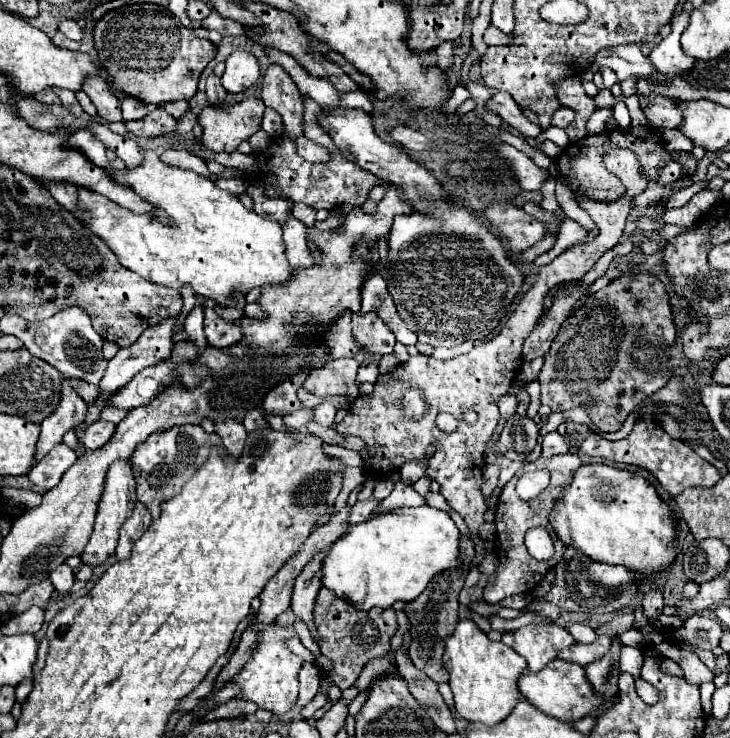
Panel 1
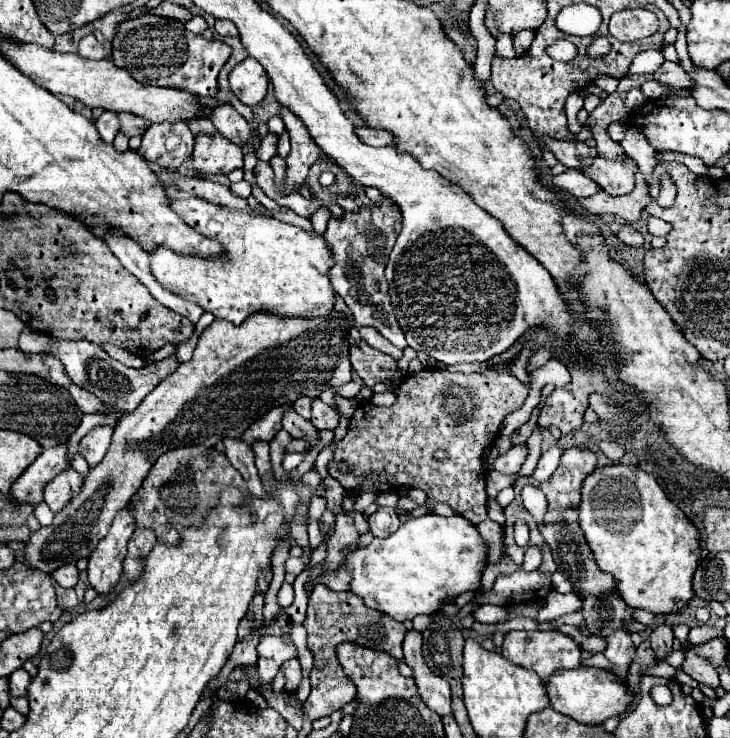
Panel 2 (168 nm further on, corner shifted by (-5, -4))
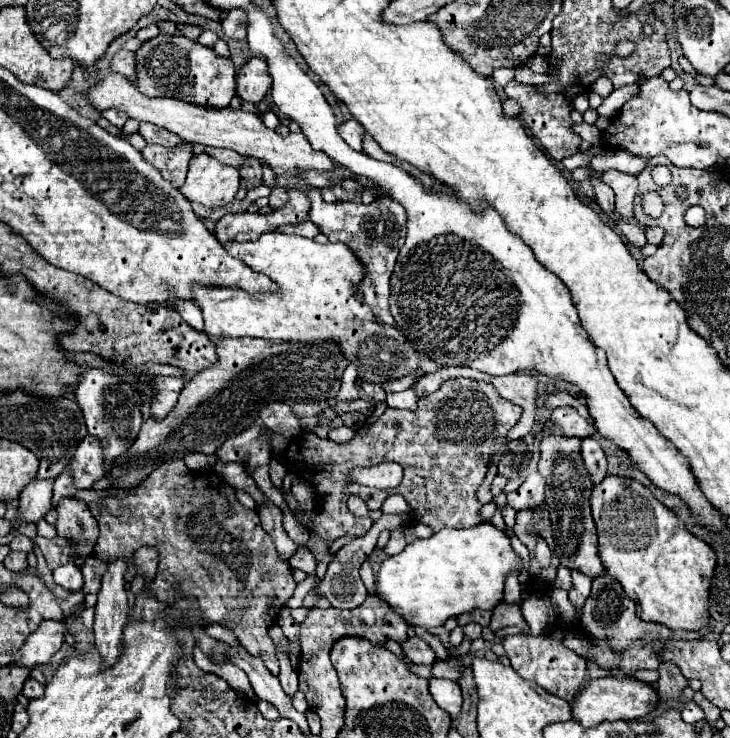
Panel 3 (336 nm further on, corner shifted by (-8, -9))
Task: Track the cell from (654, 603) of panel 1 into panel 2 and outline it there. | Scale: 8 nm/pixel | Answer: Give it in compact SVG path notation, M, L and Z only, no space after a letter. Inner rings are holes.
M656 626L652 630L652 648L656 654L656 660L664 660L666 656L672 654L672 626Z

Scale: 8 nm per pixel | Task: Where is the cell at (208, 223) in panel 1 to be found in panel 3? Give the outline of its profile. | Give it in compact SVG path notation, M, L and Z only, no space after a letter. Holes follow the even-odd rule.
M263 233L255 241L229 241L223 245L229 255L237 255L245 265L257 273L265 273L273 279L279 289L273 293L247 293L239 287L193 287L193 303L203 311L205 333L213 337L263 337L271 341L305 341L313 343L317 339L335 339L341 343L343 353L349 361L357 365L357 373L367 381L393 381L407 373L413 373L419 365L419 353L403 339L403 335L393 327L383 327L375 323L371 309L363 309L363 301L357 297L357 281L363 277L363 267L359 259L343 243L317 243L301 235L285 233Z

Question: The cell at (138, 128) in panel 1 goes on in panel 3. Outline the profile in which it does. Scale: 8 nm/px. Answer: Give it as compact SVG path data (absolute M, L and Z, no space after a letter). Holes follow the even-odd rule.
M179 143L173 147L163 145L147 145L143 151L143 159L151 163L155 169L161 171L161 175L173 183L175 189L181 189L187 175L187 165L193 157L193 145L191 143Z

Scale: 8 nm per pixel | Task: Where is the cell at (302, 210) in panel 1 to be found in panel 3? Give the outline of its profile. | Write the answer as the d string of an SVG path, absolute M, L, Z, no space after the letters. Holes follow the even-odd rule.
M273 187L273 189L271 189L271 195L269 195L269 205L271 205L271 207L281 207L283 203L287 203L285 187Z

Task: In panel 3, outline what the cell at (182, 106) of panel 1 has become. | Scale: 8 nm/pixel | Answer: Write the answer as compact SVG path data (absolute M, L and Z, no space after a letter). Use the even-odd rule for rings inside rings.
M197 145L195 147L197 151L205 151L205 153L211 153L211 157L217 157L221 163L225 163L225 165L233 165L233 167L241 167L241 163L243 163L243 157L237 153L237 151L233 151L233 149L213 149L213 147L205 147L205 145Z

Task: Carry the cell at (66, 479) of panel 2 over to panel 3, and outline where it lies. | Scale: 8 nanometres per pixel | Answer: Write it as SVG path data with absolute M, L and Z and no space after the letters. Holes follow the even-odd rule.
M63 497L55 509L57 509L57 523L55 523L57 535L63 535L73 543L83 543L83 555L75 559L75 565L81 565L83 559L89 553L93 553L93 545L99 535L97 521L91 515L87 503L75 497Z

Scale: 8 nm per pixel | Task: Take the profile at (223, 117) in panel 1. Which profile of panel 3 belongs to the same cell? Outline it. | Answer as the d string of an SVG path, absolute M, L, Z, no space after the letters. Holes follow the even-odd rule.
M199 153L189 163L189 173L181 193L205 207L221 207L229 203L239 189L239 169L219 163L207 153Z

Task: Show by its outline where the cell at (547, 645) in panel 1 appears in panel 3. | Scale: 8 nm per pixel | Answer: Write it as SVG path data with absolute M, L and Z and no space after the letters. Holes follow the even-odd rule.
M509 635L503 641L505 653L511 661L511 667L525 679L535 681L537 685L541 685L543 689L547 689L549 693L555 693L557 697L565 699L565 701L573 701L577 689L581 687L585 673L587 673L587 665L585 659L581 655L577 655L575 651L567 649L563 645L563 641L551 637L551 635Z

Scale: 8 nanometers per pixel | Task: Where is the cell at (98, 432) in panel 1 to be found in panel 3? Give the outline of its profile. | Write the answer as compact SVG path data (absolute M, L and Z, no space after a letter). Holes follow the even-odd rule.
M87 435L75 453L75 459L69 465L75 473L77 489L91 489L93 481L105 477L105 455L103 445L93 435Z

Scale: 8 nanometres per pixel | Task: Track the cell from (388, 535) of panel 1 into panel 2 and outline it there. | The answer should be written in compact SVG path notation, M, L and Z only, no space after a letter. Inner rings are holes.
M426 514L414 520L404 522L392 536L388 538L374 538L370 546L358 548L348 556L348 566L352 570L352 584L350 590L364 598L368 608L380 610L392 616L398 622L412 620L418 614L434 614L440 606L448 600L458 598L464 592L480 590L480 578L488 564L488 542L480 536L476 524L468 522L462 516L436 516Z

